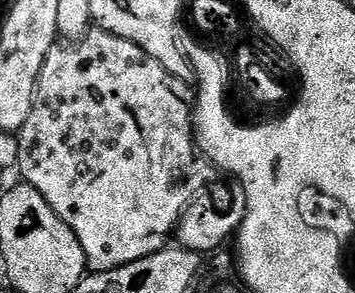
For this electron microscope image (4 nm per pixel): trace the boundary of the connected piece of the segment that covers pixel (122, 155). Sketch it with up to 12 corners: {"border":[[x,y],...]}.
{"border":[[107,30],[55,44],[21,181],[108,272],[215,167],[196,94]]}

